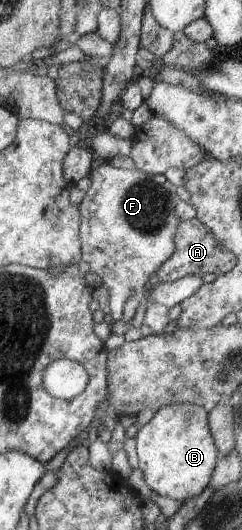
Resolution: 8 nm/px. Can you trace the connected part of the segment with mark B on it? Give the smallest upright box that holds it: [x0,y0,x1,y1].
[135,403,220,503]

